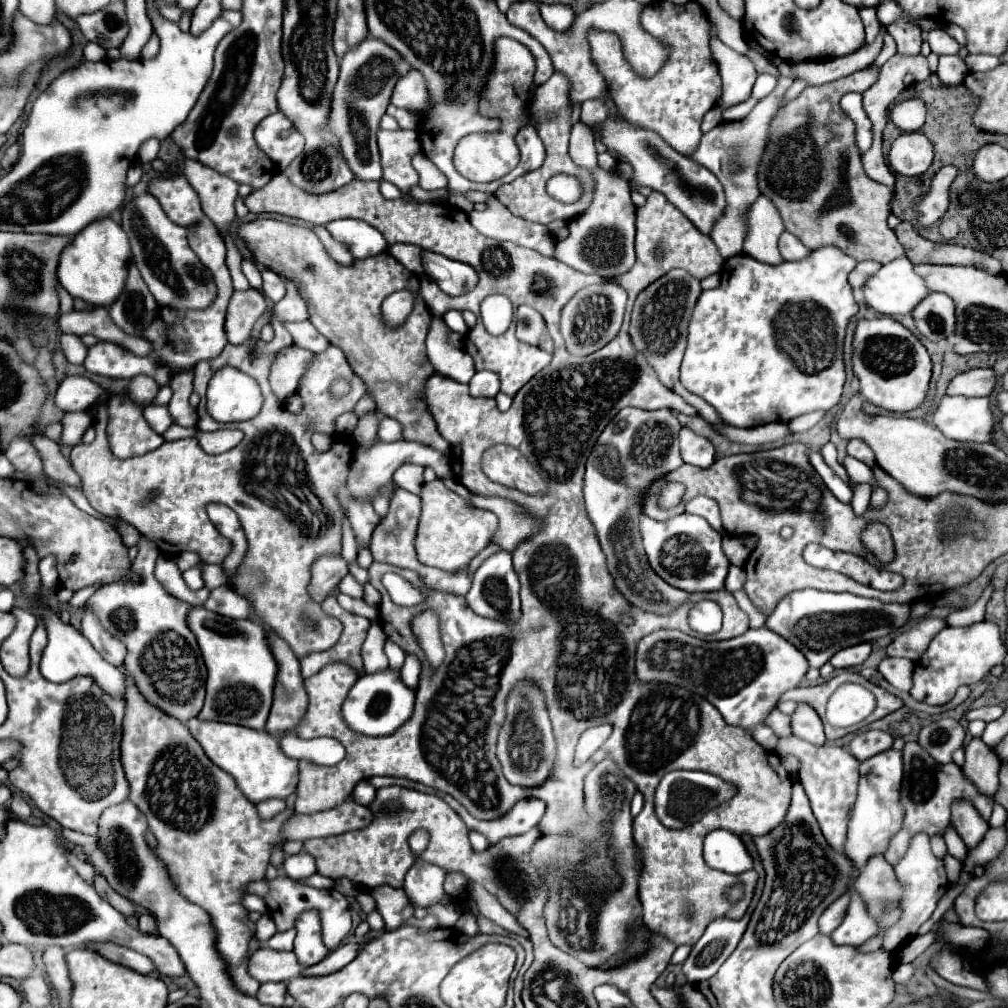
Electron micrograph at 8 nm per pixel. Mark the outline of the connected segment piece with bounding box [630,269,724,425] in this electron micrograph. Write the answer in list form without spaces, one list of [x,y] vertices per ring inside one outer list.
[[[674,269],[668,271],[664,277],[660,277],[658,281],[654,281],[652,285],[648,285],[638,297],[636,297],[636,305],[632,309],[632,325],[630,325],[630,335],[632,335],[632,343],[638,351],[642,351],[642,355],[646,357],[648,365],[652,365],[652,369],[656,371],[658,379],[678,391],[678,395],[682,395],[690,405],[694,405],[698,409],[698,413],[702,413],[704,419],[708,419],[708,423],[712,425],[722,425],[722,417],[718,415],[718,411],[708,405],[702,397],[690,393],[688,389],[682,387],[678,373],[680,373],[680,363],[682,363],[682,355],[686,349],[686,327],[688,327],[688,319],[692,315],[692,309],[696,305],[696,299],[700,297],[702,289],[700,289],[700,281],[694,279],[692,275],[688,275],[682,269]]]

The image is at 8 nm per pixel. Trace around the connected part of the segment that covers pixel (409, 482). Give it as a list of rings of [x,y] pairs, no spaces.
[[[400,465],[396,471],[394,471],[394,483],[406,491],[412,491],[416,495],[422,493],[422,487],[424,487],[424,467],[420,465]]]

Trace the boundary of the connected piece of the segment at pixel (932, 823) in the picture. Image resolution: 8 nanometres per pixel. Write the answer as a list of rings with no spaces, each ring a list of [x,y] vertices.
[[[908,741],[904,745],[904,781],[902,781],[902,791],[900,791],[900,799],[902,805],[906,809],[906,817],[904,817],[904,825],[902,829],[892,837],[884,857],[896,865],[906,849],[908,849],[908,841],[914,833],[928,833],[928,835],[936,835],[936,833],[944,833],[946,825],[950,823],[950,803],[954,799],[968,799],[976,805],[976,809],[980,811],[980,815],[988,821],[992,815],[992,805],[994,799],[986,797],[984,793],[978,793],[978,789],[974,789],[974,785],[970,785],[970,781],[966,781],[962,777],[962,771],[956,763],[948,763],[948,765],[938,765],[930,753],[926,753],[916,741]]]

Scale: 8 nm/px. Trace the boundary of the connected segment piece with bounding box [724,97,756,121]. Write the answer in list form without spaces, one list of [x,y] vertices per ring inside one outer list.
[[[750,97],[750,99],[744,101],[744,103],[738,103],[738,105],[734,105],[734,107],[724,109],[724,121],[738,121],[738,119],[746,117],[746,115],[752,111],[754,105],[756,105],[756,99]]]

